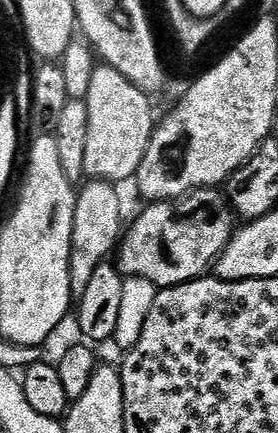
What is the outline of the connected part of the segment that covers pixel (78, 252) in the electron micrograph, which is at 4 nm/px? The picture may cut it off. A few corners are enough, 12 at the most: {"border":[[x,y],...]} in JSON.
{"border":[[91,179],[75,197],[71,293],[120,238],[116,184]]}

